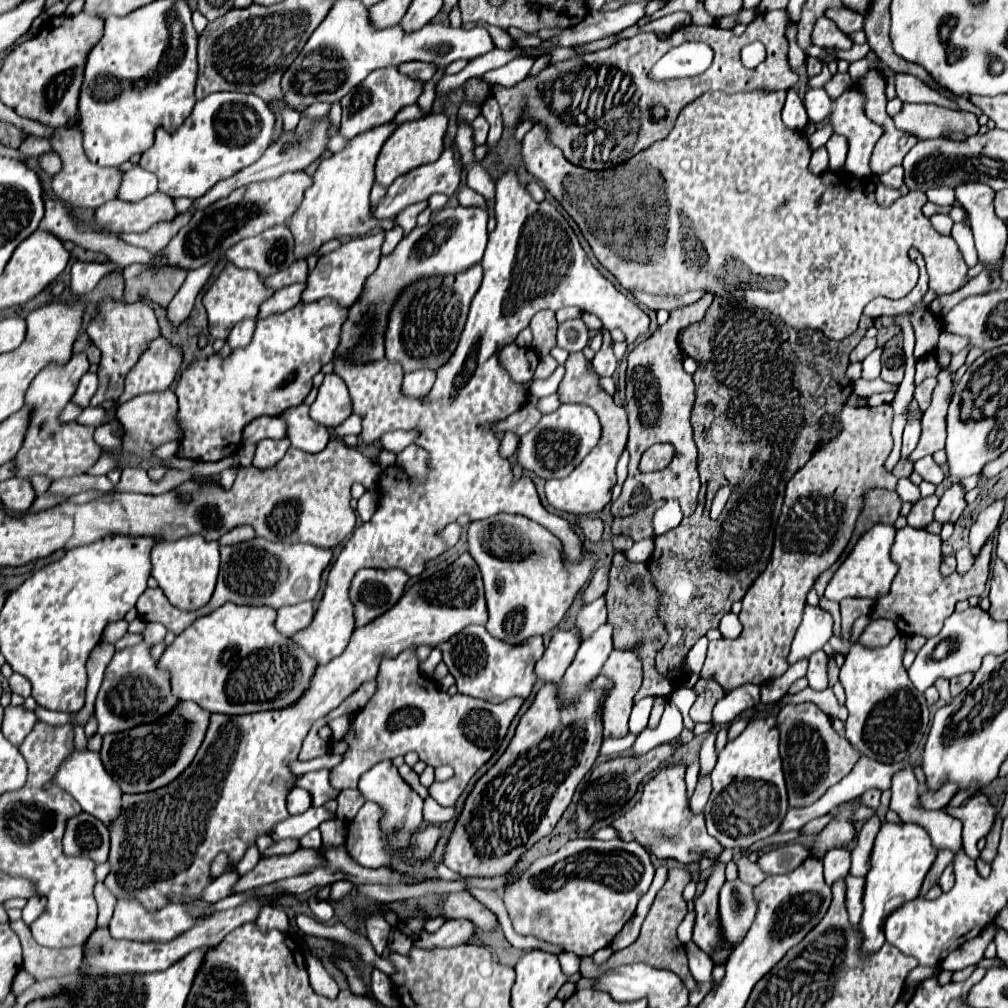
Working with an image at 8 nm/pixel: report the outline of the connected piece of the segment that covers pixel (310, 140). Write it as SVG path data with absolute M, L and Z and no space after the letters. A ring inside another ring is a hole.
M300 118L300 124L294 132L286 132L282 134L282 138L270 146L264 156L254 162L254 166L248 166L246 170L240 170L238 174L234 174L232 178L228 178L226 182L218 182L218 186L214 186L214 190L210 190L210 194L206 194L206 198L198 198L198 208L206 208L210 206L212 202L220 200L220 198L226 198L232 190L240 188L240 186L248 186L252 182L260 182L260 180L270 180L270 178L278 178L286 172L298 172L298 170L304 170L308 168L314 160L318 160L324 152L326 152L326 142L328 142L328 136L326 136L326 130L328 130L328 118L324 118L322 122L312 122L308 118Z

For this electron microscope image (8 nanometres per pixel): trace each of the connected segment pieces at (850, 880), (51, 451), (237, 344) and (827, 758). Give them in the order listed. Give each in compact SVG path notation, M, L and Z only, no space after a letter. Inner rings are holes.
M852 874L846 876L846 908L848 908L848 914L850 914L850 922L854 926L860 924L860 918L862 918L862 894L864 894L864 884L866 884L866 878L856 878Z
M84 352L72 354L70 362L58 366L48 364L30 384L30 390L26 392L26 404L32 406L32 418L26 432L26 440L16 454L16 476L28 478L32 474L44 474L50 480L66 478L66 476L78 476L84 474L88 468L96 464L96 460L102 454L102 448L92 440L94 426L80 426L76 422L60 424L58 416L62 408L70 402L80 378L88 372L90 362Z
M246 318L246 320L242 320L242 324L238 322L238 326L232 328L232 332L230 332L230 336L228 336L228 344L230 344L232 350L244 348L244 346L250 342L250 338L252 338L252 334L254 334L254 324L256 324L256 320Z
M786 704L780 708L776 718L780 728L780 756L788 788L788 806L810 806L854 768L860 754L852 750L846 738L834 732L830 716L816 704Z

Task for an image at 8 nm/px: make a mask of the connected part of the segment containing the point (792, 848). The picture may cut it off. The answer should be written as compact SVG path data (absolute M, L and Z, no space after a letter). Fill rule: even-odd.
M790 842L790 844L774 846L768 852L760 854L758 864L766 874L786 874L798 868L808 856L812 856L810 848L798 842Z

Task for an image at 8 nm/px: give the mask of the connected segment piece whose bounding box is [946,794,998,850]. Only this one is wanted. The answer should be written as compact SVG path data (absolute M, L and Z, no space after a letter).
M974 794L966 804L960 808L946 808L946 814L954 814L964 826L964 850L976 850L976 842L994 826L994 820L998 818L998 812L994 812L994 806L988 802L988 798L982 794Z

